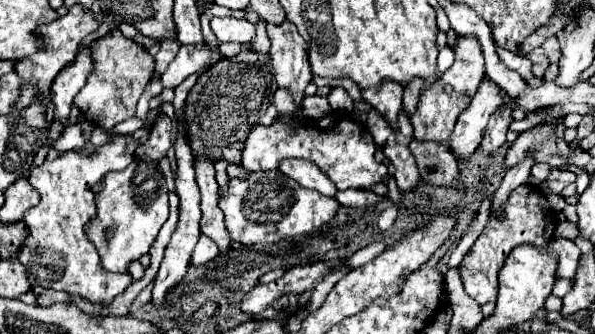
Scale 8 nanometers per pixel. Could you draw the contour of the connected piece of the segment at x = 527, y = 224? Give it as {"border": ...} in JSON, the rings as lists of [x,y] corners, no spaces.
{"border":[[[519,185],[511,191],[509,199],[503,203],[503,215],[497,217],[495,213],[489,217],[489,223],[481,231],[479,239],[467,251],[467,257],[459,263],[459,273],[467,295],[471,295],[479,305],[497,299],[497,273],[503,267],[503,261],[511,253],[511,249],[519,243],[535,243],[547,245],[555,233],[557,217],[553,211],[547,209],[547,199],[539,197],[543,191],[533,185]]]}

